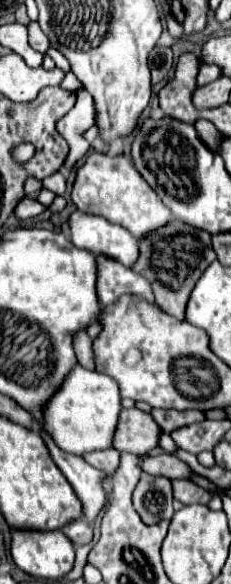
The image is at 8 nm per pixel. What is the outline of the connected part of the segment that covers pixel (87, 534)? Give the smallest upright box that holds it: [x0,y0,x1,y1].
[63,521,93,547]

